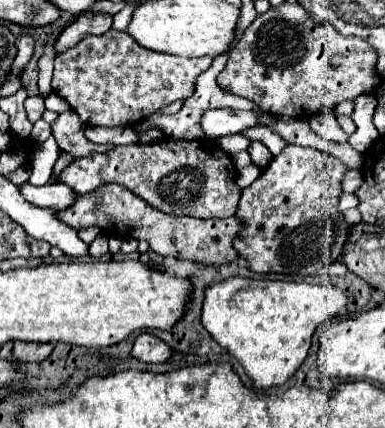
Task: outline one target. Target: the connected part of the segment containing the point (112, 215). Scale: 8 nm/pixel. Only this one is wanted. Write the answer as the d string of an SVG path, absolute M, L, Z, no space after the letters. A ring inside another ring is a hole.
M106 184L86 196L78 196L74 206L70 206L66 212L58 212L60 220L64 220L66 224L74 226L74 228L88 228L88 226L98 226L104 232L114 232L120 230L122 238L132 238L136 236L136 240L146 240L150 244L150 248L160 254L160 256L174 256L174 258L182 258L182 260L192 260L192 262L204 262L204 264L228 264L232 260L238 258L234 246L232 246L232 238L238 234L240 230L240 220L236 216L230 218L218 218L218 220L202 220L202 218L192 218L192 216L174 216L174 214L166 214L166 212L158 212L156 208L150 208L142 198L134 196L130 190L120 188L118 184Z

